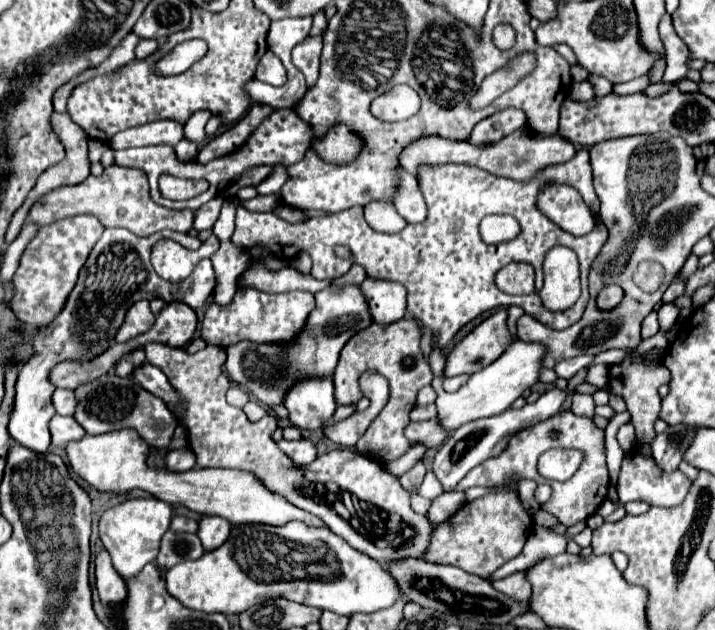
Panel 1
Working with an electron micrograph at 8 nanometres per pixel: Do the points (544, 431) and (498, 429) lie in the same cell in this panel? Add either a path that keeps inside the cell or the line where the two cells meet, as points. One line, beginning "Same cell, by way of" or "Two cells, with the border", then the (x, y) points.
Two cells, with the border (479, 464), (501, 454), (507, 448), (511, 436), (514, 436), (517, 432), (547, 420), (547, 418), (555, 416), (555, 414), (561, 411)

